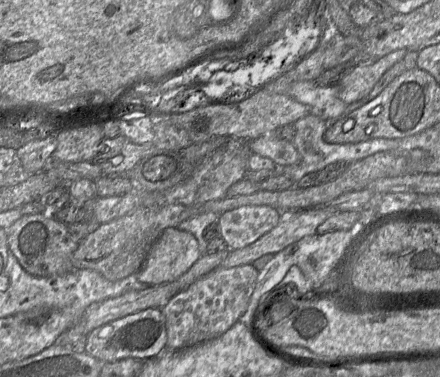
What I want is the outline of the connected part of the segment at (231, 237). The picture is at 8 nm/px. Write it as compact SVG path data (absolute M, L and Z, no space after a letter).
M247 205L219 215L220 237L229 250L241 249L273 229L281 212L267 205Z

